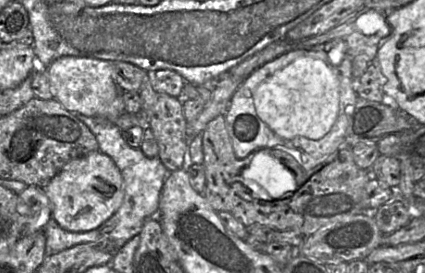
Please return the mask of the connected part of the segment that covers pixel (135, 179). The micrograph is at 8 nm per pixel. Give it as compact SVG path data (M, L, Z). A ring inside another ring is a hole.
M79 112L72 113L92 131L97 139L99 150L111 157L119 168L123 179L124 198L119 209L108 220L90 231L67 231L51 217L43 231L46 237L46 256L80 243L97 243L100 239L111 240L117 251L128 240L141 232L143 224L148 218L157 217L161 191L169 172L159 157L149 158L140 148L129 146L122 131L113 122L104 117L88 117Z

